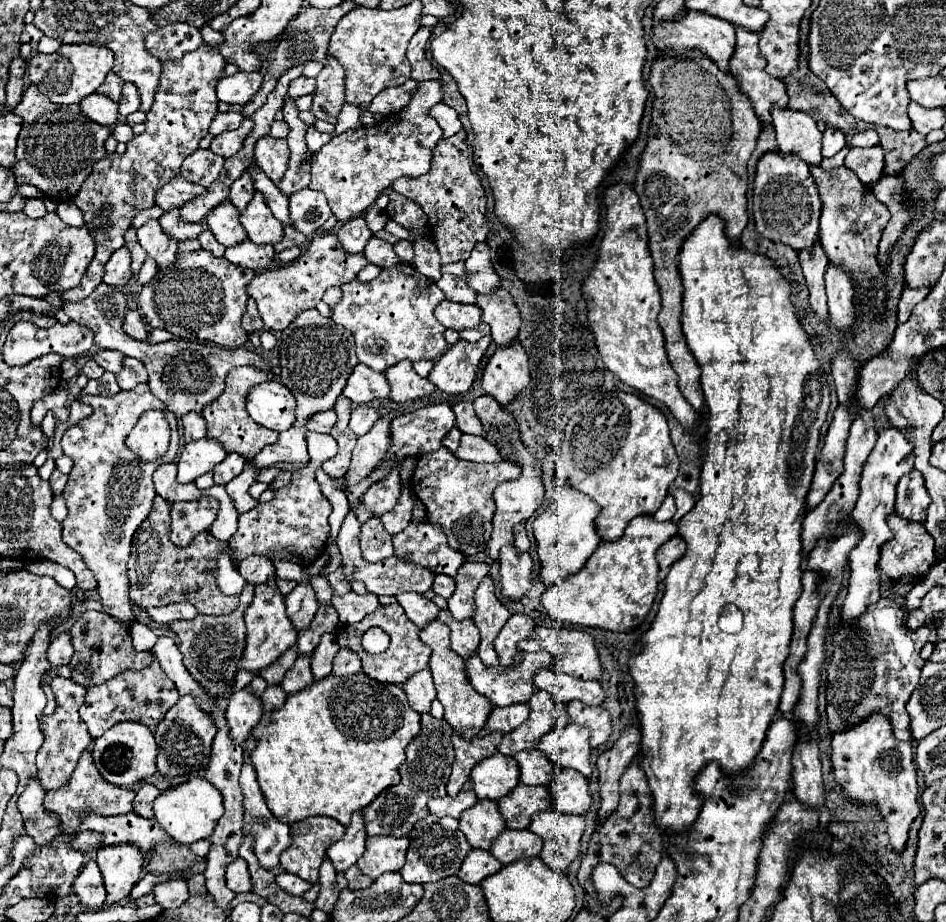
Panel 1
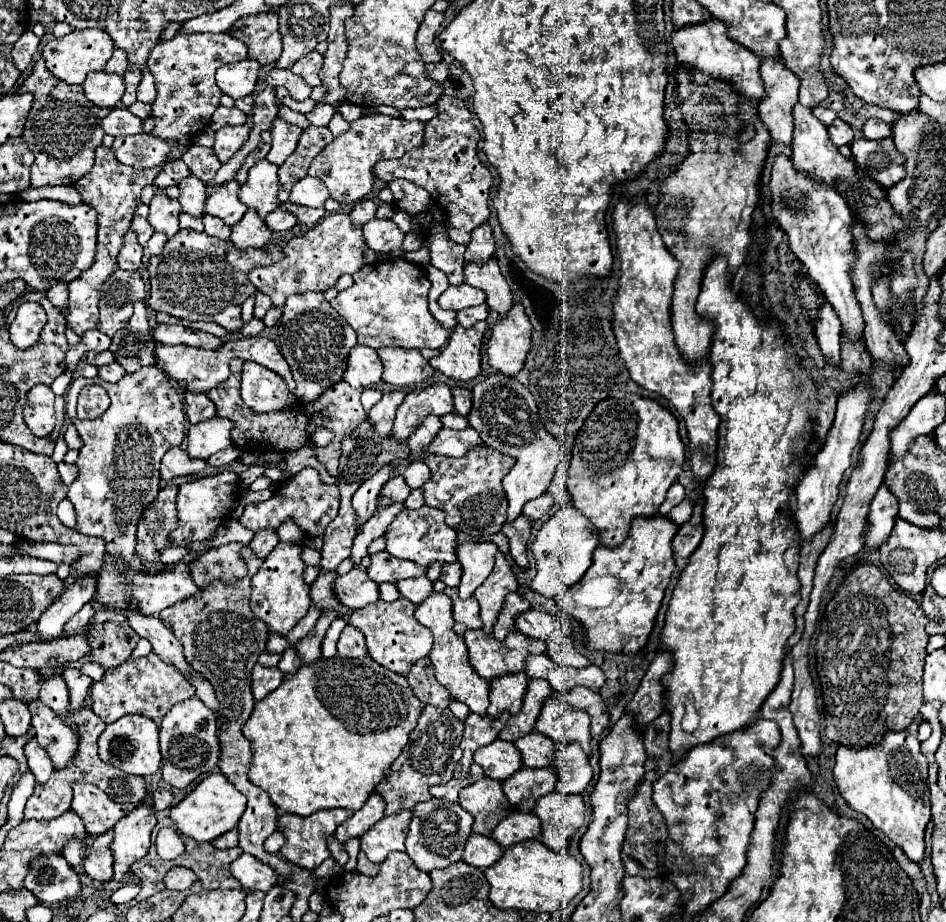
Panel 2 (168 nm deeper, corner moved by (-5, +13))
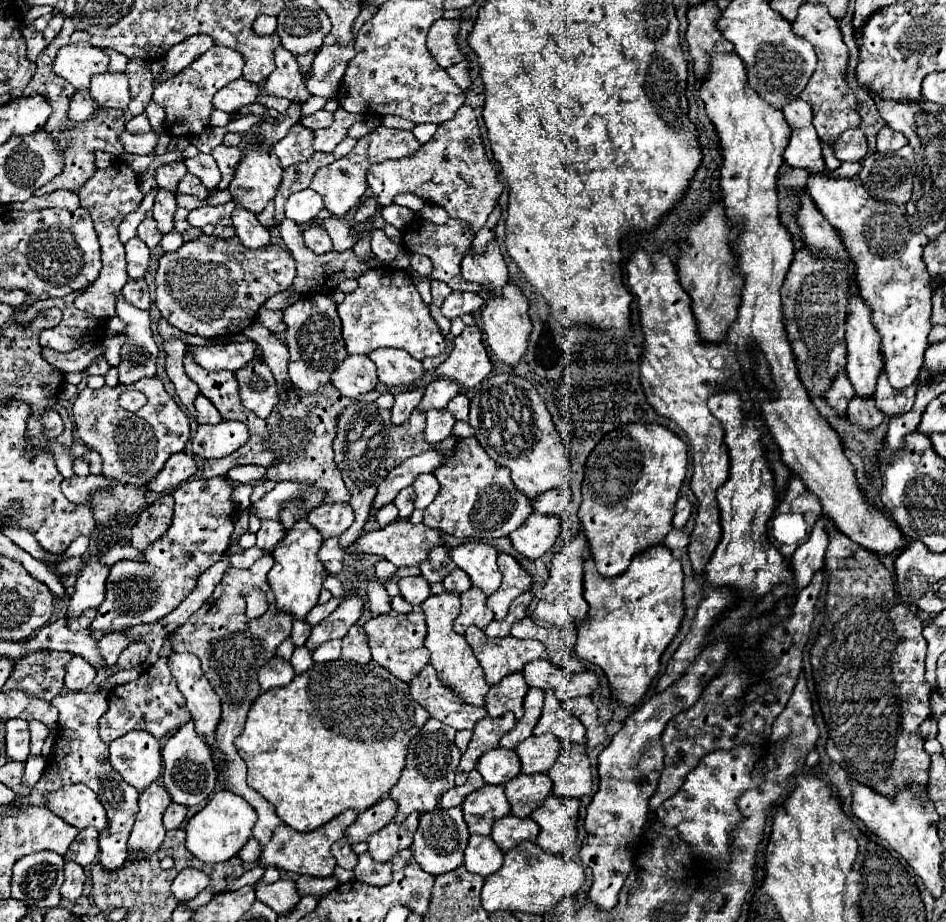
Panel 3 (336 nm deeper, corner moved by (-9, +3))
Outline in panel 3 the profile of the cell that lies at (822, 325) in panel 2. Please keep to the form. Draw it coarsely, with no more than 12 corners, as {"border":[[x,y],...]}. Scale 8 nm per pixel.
{"border":[[846,370],[826,390],[826,400],[838,414],[854,394]]}

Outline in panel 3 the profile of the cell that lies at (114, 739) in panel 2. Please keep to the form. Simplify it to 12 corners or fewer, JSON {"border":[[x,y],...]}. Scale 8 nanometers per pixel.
{"border":[[144,730],[110,744],[110,764],[144,792],[162,770],[160,742]]}

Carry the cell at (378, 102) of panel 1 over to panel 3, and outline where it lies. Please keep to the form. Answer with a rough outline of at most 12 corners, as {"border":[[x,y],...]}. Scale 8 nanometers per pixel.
{"border":[[468,62],[446,68],[446,74],[466,90],[470,86]]}

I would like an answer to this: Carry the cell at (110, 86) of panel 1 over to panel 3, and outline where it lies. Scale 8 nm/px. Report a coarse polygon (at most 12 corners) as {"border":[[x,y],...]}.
{"border":[[116,50],[110,56],[108,72],[124,72],[128,58]]}

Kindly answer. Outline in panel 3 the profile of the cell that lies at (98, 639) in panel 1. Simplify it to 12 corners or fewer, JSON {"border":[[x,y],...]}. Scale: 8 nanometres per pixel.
{"border":[[132,642],[116,666],[136,668],[146,660],[148,646]]}

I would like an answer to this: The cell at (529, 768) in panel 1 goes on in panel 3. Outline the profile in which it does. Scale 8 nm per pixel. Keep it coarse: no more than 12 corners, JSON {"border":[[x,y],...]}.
{"border":[[556,736],[526,738],[516,746],[522,774],[548,772],[562,744]]}

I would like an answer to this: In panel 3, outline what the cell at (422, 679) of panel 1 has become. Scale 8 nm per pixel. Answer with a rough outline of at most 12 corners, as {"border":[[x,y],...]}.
{"border":[[430,664],[410,682],[410,694],[432,718],[472,730],[488,714],[460,702]]}

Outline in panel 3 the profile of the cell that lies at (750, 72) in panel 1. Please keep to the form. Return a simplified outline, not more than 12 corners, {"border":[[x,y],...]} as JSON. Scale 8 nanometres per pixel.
{"border":[[808,102],[782,108],[792,130],[784,162],[824,170],[820,138]]}

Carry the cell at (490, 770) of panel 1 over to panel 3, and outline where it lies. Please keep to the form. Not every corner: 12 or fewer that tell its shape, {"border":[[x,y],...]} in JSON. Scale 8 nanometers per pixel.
{"border":[[498,746],[476,770],[488,784],[506,784],[520,774],[514,750]]}

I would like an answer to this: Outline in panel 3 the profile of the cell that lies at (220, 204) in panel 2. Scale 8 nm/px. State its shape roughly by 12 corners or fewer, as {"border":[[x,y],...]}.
{"border":[[236,202],[200,206],[188,214],[196,228],[206,224],[232,224]]}

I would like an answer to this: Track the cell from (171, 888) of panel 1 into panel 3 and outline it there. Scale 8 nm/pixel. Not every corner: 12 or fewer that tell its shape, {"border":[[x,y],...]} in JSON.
{"border":[[184,868],[172,882],[178,900],[190,900],[210,878],[196,868]]}

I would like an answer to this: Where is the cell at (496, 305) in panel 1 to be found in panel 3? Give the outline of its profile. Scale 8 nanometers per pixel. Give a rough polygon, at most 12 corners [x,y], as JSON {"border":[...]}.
{"border":[[496,240],[488,254],[472,250],[462,260],[466,282],[494,296],[508,284]]}

